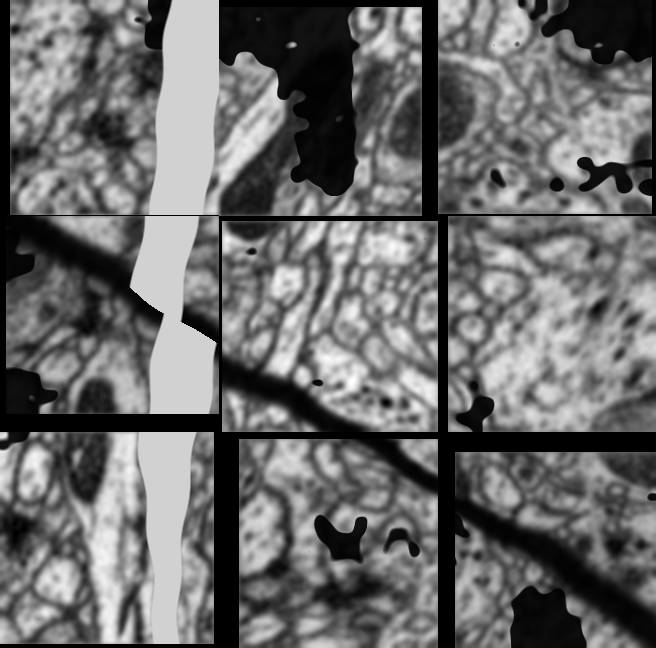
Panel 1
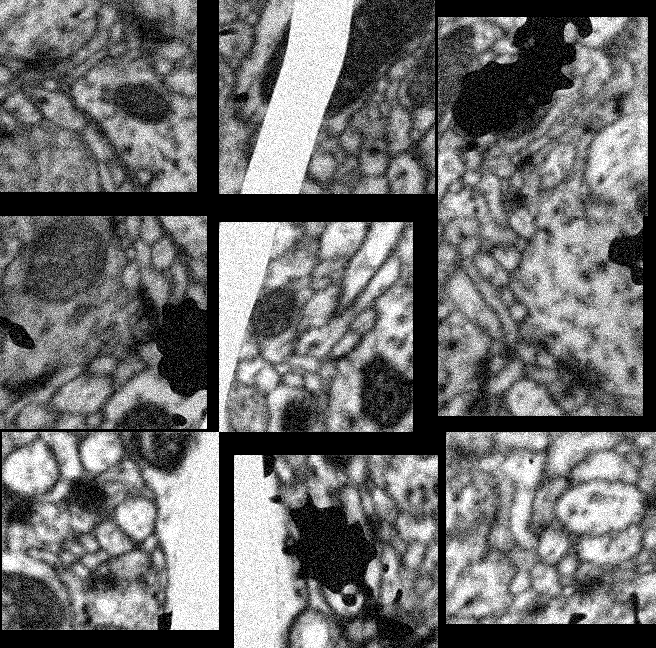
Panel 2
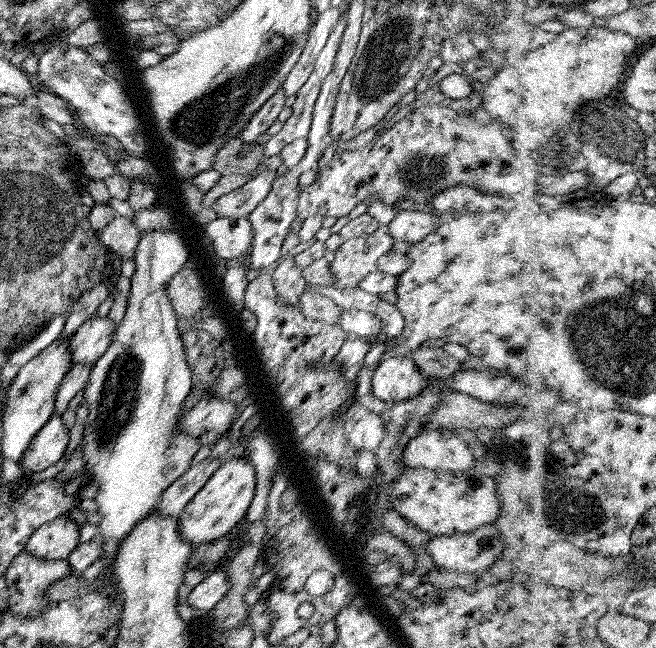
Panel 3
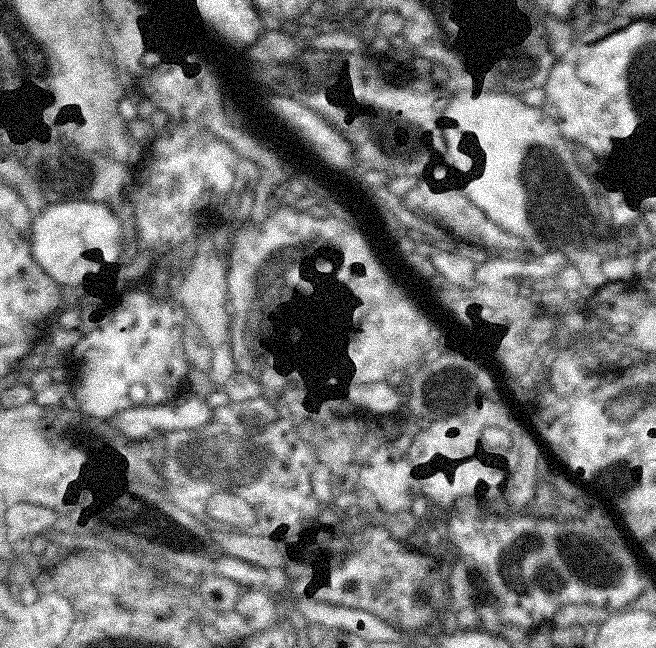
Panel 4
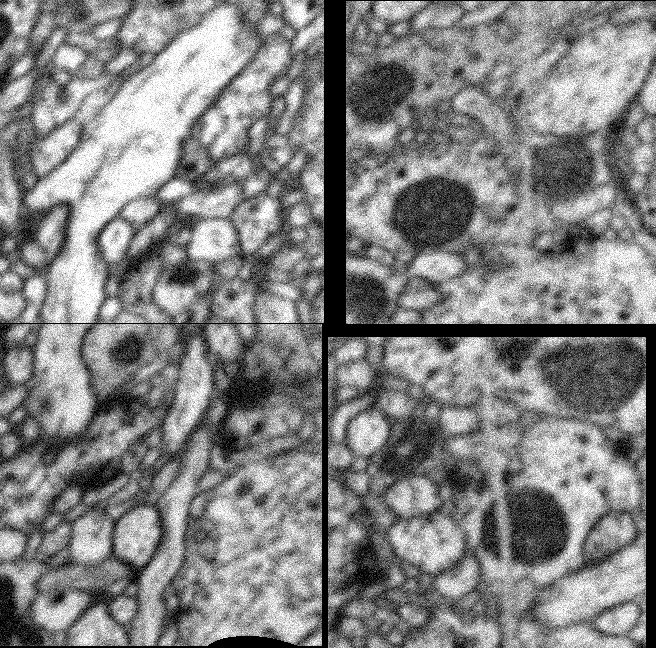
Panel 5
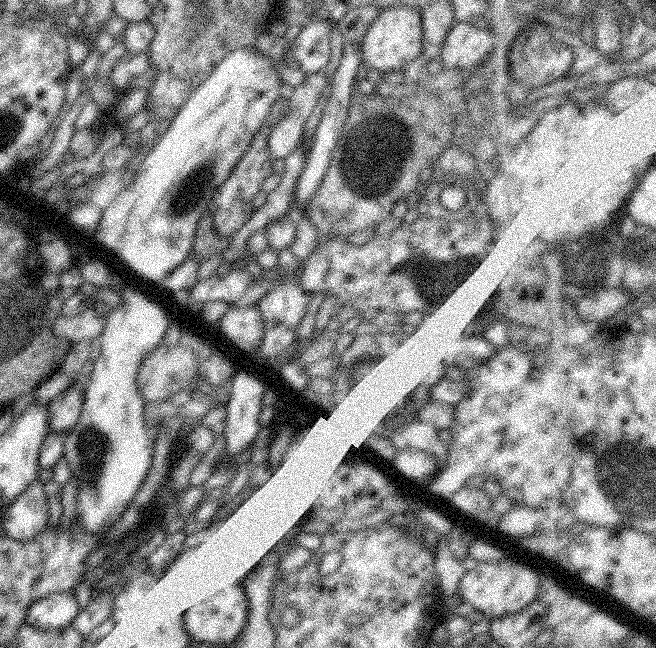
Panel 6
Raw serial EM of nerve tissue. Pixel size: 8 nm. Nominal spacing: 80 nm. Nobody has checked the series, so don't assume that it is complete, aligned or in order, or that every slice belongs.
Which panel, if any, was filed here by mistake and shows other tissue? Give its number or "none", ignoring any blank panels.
4

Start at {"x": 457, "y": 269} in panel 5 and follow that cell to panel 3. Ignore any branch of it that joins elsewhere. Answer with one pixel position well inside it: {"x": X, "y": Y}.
{"x": 411, "y": 226}

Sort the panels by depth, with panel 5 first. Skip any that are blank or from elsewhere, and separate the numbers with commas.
5, 6, 3, 1, 2

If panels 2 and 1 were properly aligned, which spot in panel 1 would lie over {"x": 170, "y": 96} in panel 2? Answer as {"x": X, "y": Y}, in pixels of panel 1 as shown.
{"x": 109, "y": 208}

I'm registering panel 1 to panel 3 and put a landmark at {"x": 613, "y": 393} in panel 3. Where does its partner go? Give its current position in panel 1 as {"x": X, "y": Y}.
{"x": 655, "y": 487}

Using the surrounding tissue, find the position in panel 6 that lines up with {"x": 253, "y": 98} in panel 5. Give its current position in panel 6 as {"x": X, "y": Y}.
{"x": 258, "y": 161}

